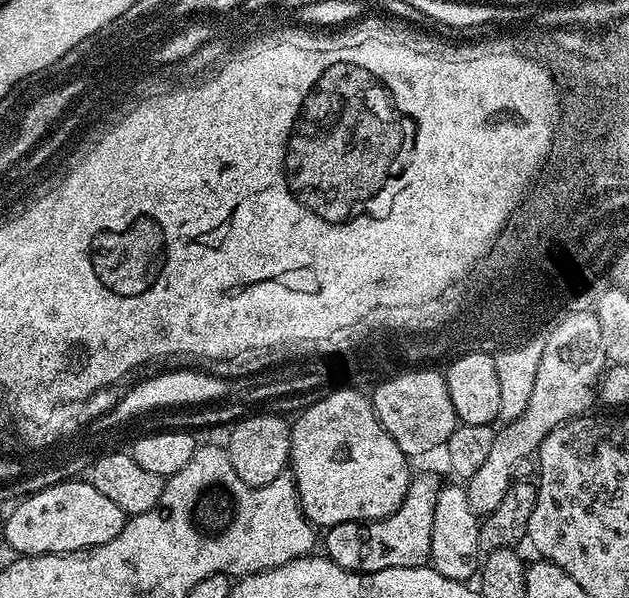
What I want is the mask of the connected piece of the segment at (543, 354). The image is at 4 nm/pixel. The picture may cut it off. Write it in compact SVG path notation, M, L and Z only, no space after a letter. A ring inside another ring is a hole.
M595 311L572 312L561 316L555 335L539 345L538 374L534 374L534 390L526 410L516 420L507 421L497 431L494 446L486 462L466 482L470 506L483 518L490 515L502 502L510 483L509 469L520 460L527 460L539 449L541 442L560 424L583 416L592 403L597 403L598 389L606 371L602 350L602 330Z

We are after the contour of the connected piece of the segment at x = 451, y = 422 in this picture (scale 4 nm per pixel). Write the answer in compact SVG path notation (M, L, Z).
M404 370L387 379L381 379L372 388L373 392L370 392L372 409L376 412L378 422L386 430L386 434L390 434L390 438L394 438L394 442L398 442L398 450L402 450L409 458L420 456L423 452L432 452L435 448L443 449L458 423L443 375L439 371L437 373L418 371L422 370Z

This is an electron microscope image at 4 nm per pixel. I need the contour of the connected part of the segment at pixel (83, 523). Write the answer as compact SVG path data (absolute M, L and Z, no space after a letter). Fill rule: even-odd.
M61 479L54 485L25 495L4 524L4 540L20 556L45 556L48 552L80 552L118 538L126 514L87 479Z

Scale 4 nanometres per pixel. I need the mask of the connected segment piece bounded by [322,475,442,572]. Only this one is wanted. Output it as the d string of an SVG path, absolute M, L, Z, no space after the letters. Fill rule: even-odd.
M413 475L408 481L406 498L394 514L381 520L361 523L342 522L327 529L322 548L328 559L351 572L377 572L395 568L422 568L430 561L430 534L434 530L434 504L442 480L436 476Z

